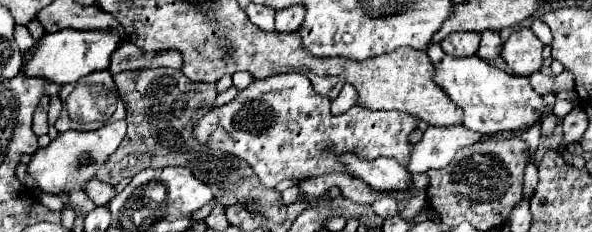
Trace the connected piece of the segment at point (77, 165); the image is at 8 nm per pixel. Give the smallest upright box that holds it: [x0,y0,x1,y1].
[29,120,127,214]

